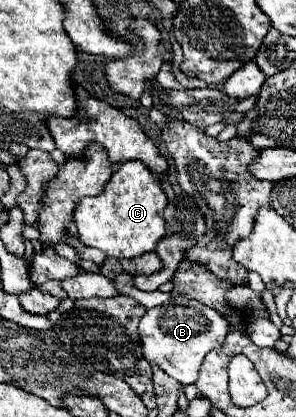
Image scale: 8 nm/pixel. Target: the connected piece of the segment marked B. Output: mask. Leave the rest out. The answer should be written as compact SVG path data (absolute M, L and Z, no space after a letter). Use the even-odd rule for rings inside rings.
M176 297L154 309L148 309L140 319L138 335L146 361L160 367L166 375L174 377L180 385L186 387L190 383L196 383L206 353L224 343L228 335L228 321L218 311L206 307L196 299Z

